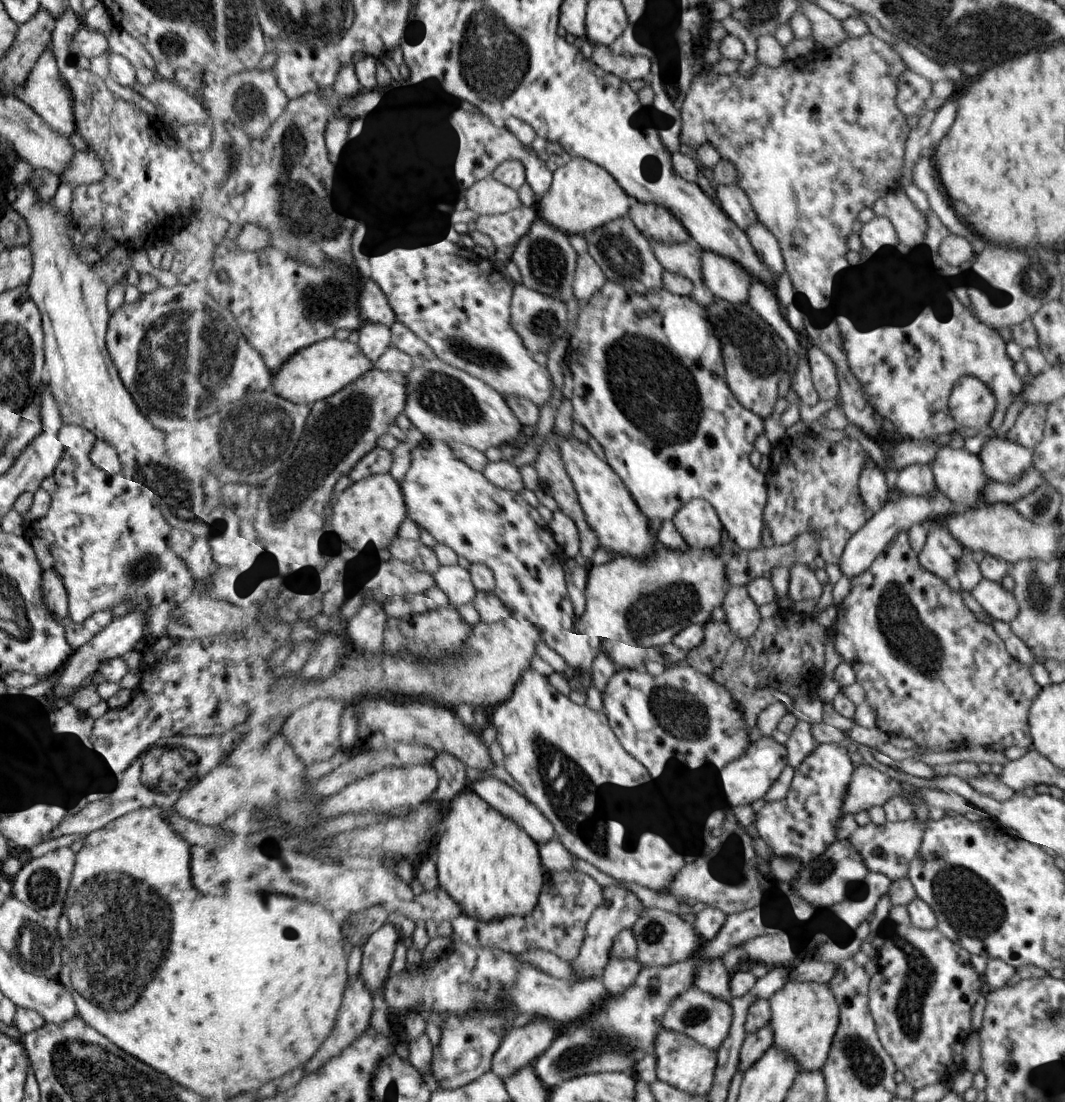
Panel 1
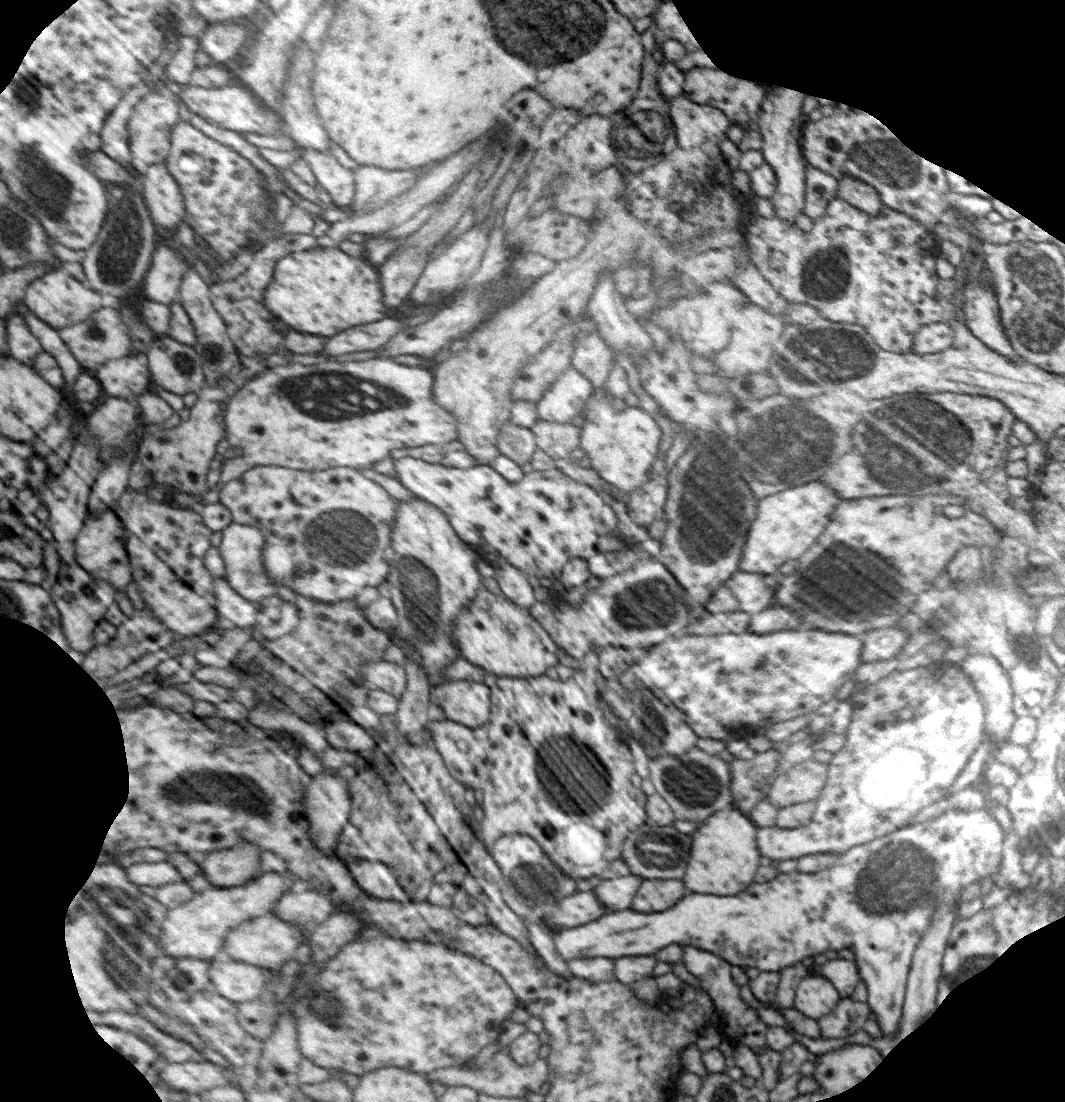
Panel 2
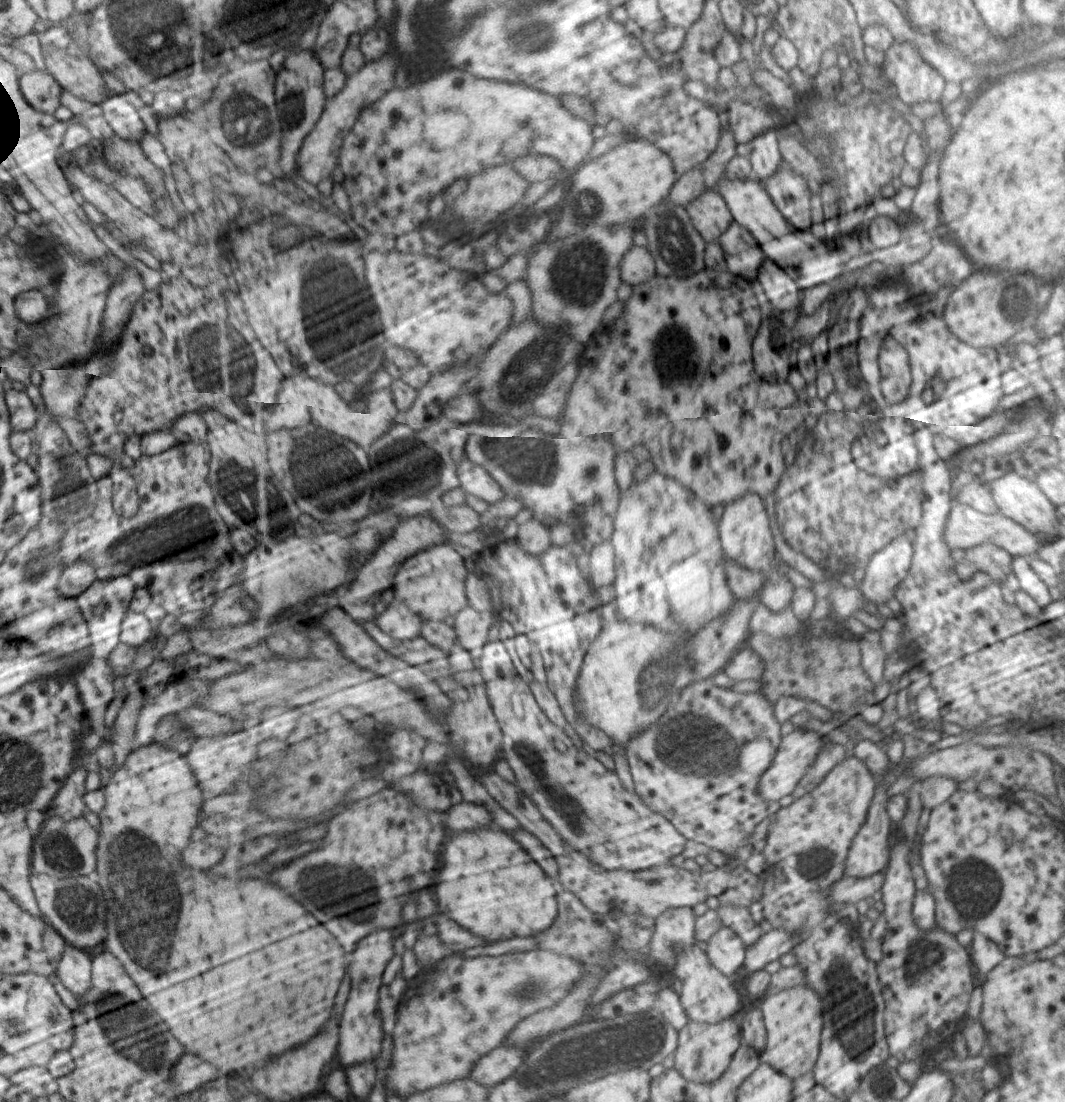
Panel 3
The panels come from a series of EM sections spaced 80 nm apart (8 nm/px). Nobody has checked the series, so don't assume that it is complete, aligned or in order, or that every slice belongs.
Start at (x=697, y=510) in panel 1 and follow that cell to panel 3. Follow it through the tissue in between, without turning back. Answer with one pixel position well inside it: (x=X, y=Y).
(x=746, y=528)

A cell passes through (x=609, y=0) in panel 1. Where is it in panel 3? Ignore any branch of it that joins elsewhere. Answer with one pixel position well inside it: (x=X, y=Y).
(x=682, y=1)

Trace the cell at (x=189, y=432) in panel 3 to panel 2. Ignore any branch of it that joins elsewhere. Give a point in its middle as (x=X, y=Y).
(x=932, y=337)

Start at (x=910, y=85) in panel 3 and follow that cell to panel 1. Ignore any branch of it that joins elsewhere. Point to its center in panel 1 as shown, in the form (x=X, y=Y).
(x=914, y=90)

